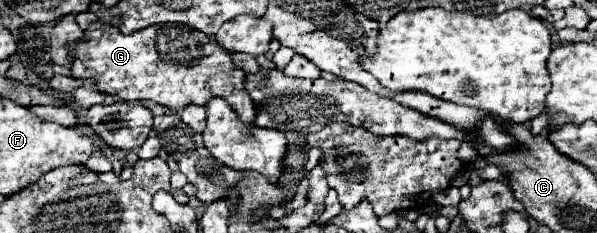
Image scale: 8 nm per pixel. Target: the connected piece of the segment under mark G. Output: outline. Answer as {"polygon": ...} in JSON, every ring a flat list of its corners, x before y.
{"polygon":[[101,21,91,24,88,29,101,31,105,28,111,32,103,32,101,38,77,40,69,44,73,78,93,78,99,92,117,96,129,104,151,100,173,110,187,104,205,106,211,96,221,96,231,106,239,107,238,116,243,123,253,124,255,104,243,88,245,72,231,62,229,52,217,42,207,42,207,34,183,24,147,26,129,36]]}

